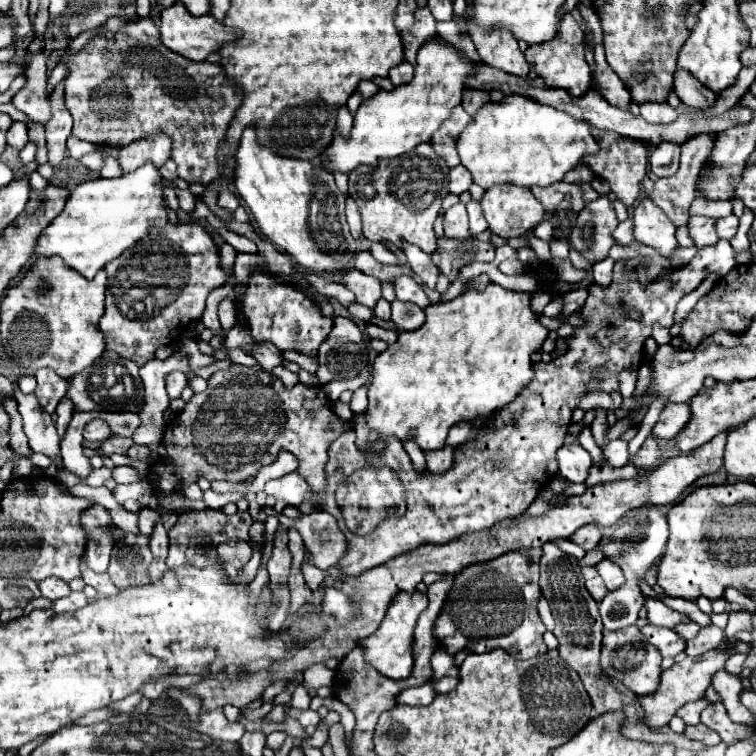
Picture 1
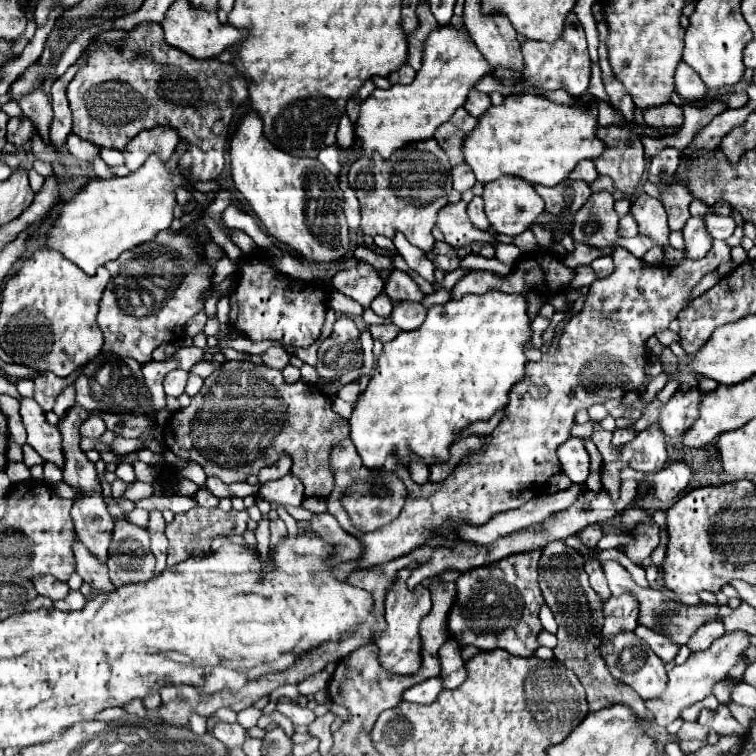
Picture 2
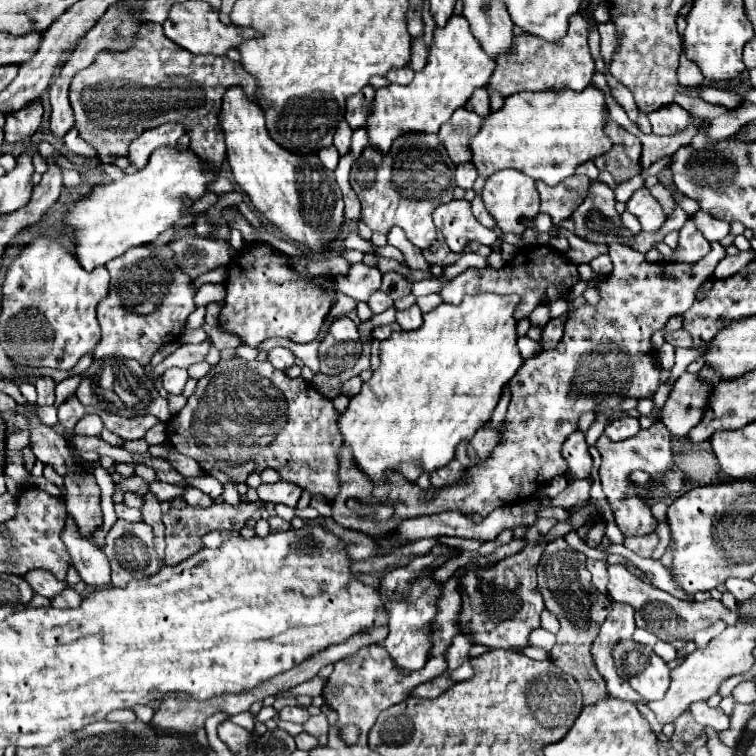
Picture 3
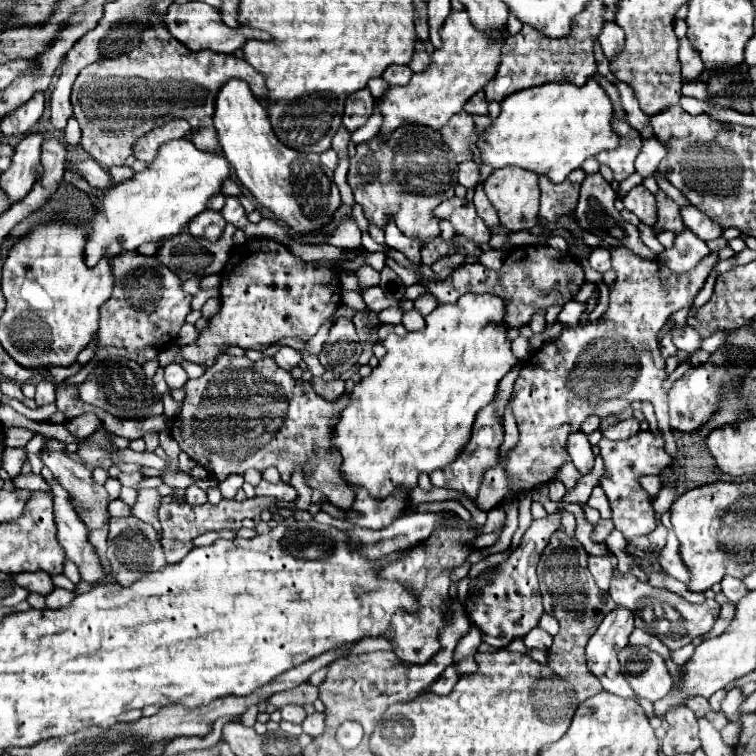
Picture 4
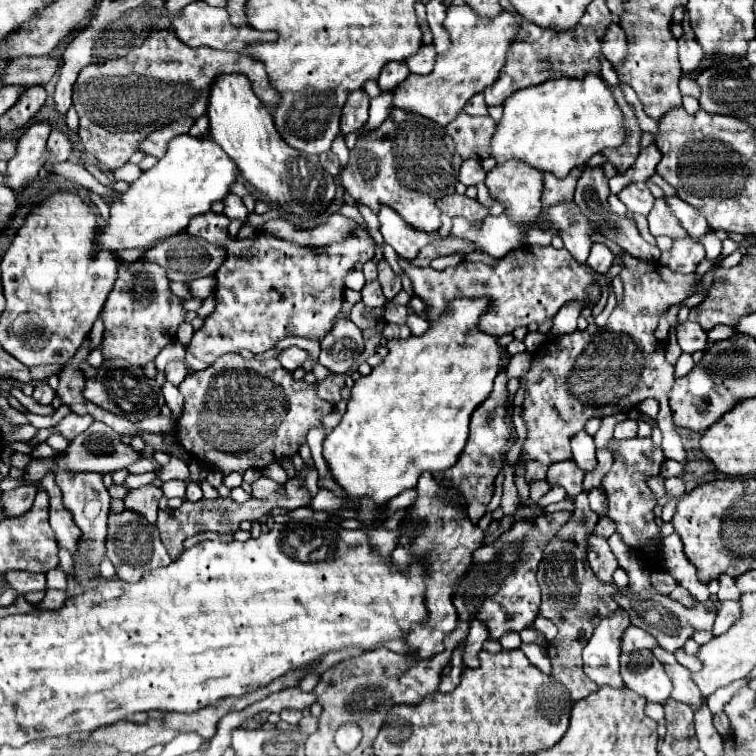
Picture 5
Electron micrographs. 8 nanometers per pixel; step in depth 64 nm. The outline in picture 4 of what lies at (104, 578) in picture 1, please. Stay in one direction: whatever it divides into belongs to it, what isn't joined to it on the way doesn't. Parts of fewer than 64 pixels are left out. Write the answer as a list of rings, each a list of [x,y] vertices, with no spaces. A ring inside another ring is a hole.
[[[45,466],[41,475],[54,494],[54,520],[56,520],[56,530],[58,530],[56,536],[66,556],[80,568],[82,580],[86,582],[104,580],[106,572],[102,568],[102,562],[88,542],[88,530],[76,516],[74,508],[70,508],[68,494],[56,481],[49,468]]]

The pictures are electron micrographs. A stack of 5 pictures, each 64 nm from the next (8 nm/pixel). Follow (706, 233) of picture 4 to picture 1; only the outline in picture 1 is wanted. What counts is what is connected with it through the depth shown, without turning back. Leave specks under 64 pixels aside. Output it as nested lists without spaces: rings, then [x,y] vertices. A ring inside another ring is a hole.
[[[734,214],[728,216],[728,218],[718,218],[716,220],[716,234],[720,238],[730,240],[736,234],[736,228],[738,228],[738,218]]]

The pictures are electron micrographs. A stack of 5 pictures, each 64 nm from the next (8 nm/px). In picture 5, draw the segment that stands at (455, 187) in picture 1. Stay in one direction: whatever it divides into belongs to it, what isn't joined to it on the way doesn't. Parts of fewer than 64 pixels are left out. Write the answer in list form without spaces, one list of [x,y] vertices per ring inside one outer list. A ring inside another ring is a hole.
[[[464,160],[460,166],[460,182],[470,186],[470,184],[480,184],[486,180],[486,170],[482,168],[480,160]]]

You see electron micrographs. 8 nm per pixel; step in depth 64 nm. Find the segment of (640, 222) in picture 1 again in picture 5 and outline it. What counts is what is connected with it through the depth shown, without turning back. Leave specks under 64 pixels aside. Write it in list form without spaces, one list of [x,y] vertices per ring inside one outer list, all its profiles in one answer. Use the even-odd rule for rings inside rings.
[[[634,182],[634,184],[628,184],[628,188],[624,188],[618,198],[626,204],[626,208],[630,212],[636,212],[636,214],[644,214],[648,216],[648,212],[652,210],[652,204],[654,204],[654,196],[650,194],[646,182]]]

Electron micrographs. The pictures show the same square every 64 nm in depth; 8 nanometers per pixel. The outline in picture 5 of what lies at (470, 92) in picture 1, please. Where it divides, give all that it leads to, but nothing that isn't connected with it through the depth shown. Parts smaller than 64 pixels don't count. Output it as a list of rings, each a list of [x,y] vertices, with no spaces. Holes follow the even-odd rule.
[[[476,94],[472,100],[468,100],[468,104],[464,106],[464,112],[472,114],[472,116],[486,116],[488,114],[488,106],[484,102],[484,96]]]

